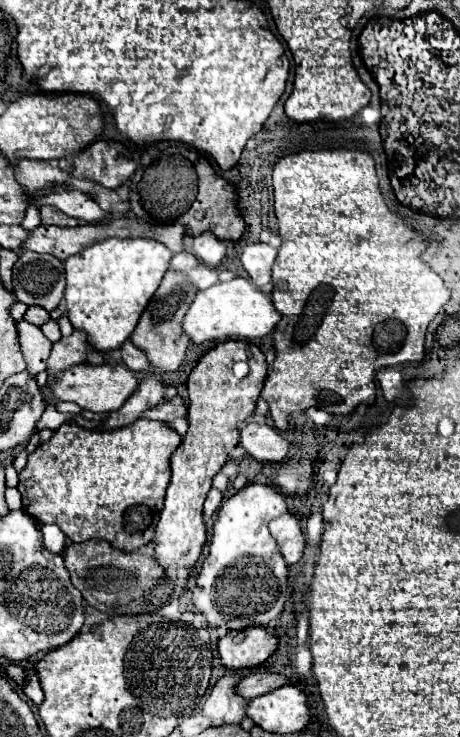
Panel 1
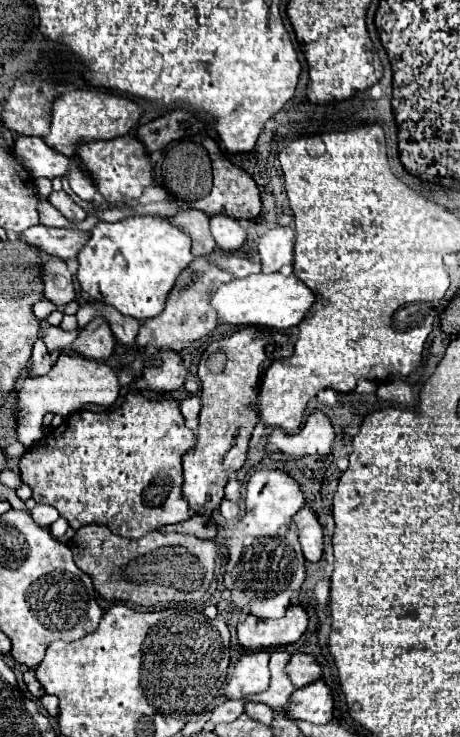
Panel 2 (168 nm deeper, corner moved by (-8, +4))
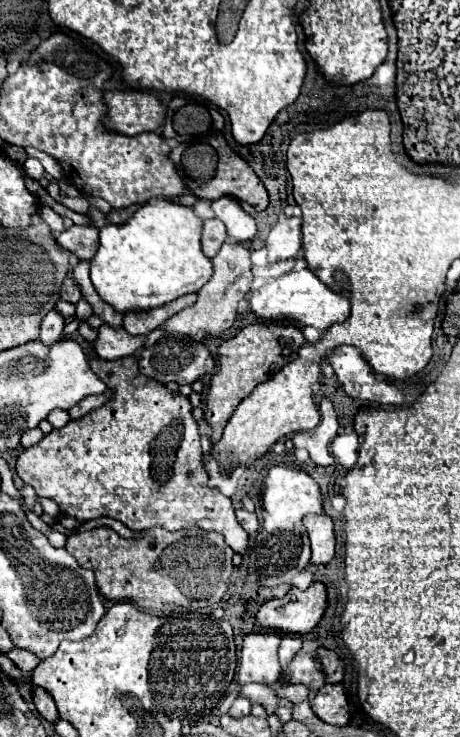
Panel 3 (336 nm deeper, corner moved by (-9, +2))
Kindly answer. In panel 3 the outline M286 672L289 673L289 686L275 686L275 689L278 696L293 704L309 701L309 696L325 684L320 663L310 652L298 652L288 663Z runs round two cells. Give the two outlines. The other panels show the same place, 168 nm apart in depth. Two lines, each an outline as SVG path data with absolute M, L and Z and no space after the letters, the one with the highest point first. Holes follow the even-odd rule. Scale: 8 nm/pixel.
M298 652L288 663L286 672L289 673L289 683L301 683L310 686L309 696L313 696L325 684L324 673L320 663L310 652Z
M289 683L289 686L275 686L275 689L278 696L282 697L282 699L290 701L290 703L299 704L304 701L309 701L311 688L308 685L301 683Z

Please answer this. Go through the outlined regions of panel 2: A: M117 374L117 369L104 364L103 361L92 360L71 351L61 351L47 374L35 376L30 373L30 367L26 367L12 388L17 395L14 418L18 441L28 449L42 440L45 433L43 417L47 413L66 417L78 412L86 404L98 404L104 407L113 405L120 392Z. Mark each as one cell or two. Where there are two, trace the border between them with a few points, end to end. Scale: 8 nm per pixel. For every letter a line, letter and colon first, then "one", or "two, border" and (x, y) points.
A: one

